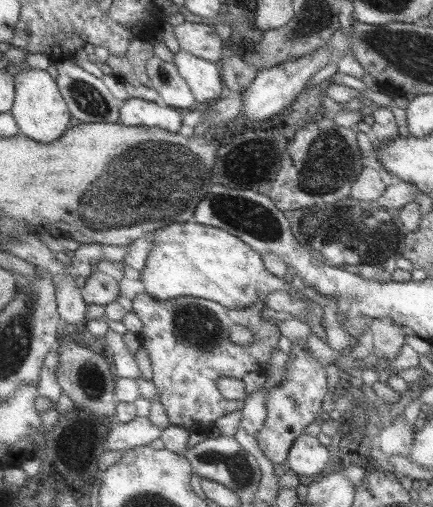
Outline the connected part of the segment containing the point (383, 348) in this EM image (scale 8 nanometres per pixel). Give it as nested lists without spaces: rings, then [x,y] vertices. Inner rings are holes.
[[[373,318],[370,331],[373,334],[373,345],[378,358],[393,361],[405,345],[403,326],[391,318]]]

